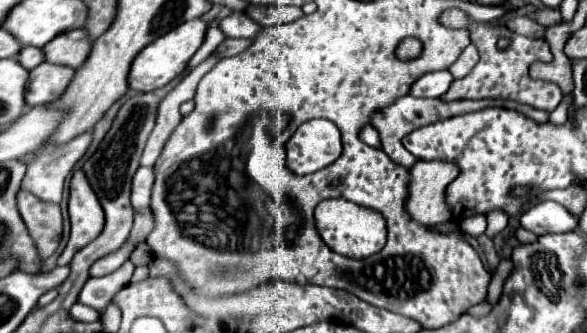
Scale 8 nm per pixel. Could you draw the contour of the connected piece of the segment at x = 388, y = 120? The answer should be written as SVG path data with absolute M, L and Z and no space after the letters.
M406 95L402 99L398 99L392 107L376 113L376 117L372 119L372 125L380 131L380 139L382 139L382 147L384 147L384 153L394 161L394 163L400 163L402 167L412 167L412 163L416 163L414 155L408 155L408 151L404 149L402 145L402 137L408 135L410 131L422 127L422 125L430 125L430 123L436 123L440 119L446 119L446 117L454 117L454 115L460 115L460 113L470 113L470 111L478 111L478 109L484 109L484 107L508 107L508 109L514 109L520 111L530 117L537 123L544 123L548 121L550 112L544 110L535 109L529 105L522 103L516 103L512 99L476 99L476 101L442 101L440 97L438 99L416 99L412 95Z

